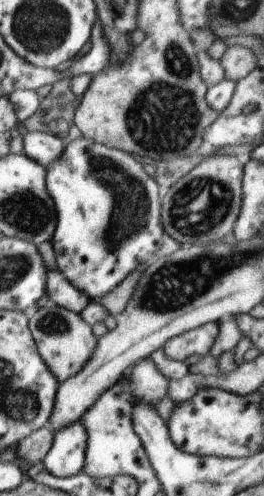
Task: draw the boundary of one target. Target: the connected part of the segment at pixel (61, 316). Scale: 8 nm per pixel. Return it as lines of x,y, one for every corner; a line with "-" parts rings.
51,302
43,308
35,308
29,313
29,318
28,326
37,344
37,350
43,362
47,364
49,372
57,378
57,382
61,384
77,376
93,356
95,346
99,342
91,330
92,326
89,326
80,314

